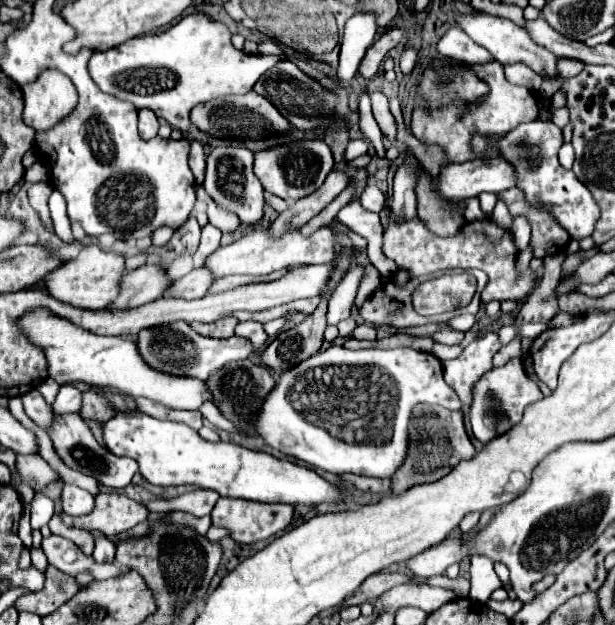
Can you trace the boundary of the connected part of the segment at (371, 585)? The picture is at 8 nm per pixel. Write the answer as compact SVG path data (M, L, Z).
M379 572L379 574L375 574L375 576L369 576L369 578L361 584L361 588L357 590L357 594L355 594L353 598L345 600L341 608L359 606L359 604L363 604L363 602L373 602L379 594L383 594L383 592L387 592L389 588L393 588L395 584L403 584L403 582L407 582L407 576L405 576L405 574L383 574L383 572Z

